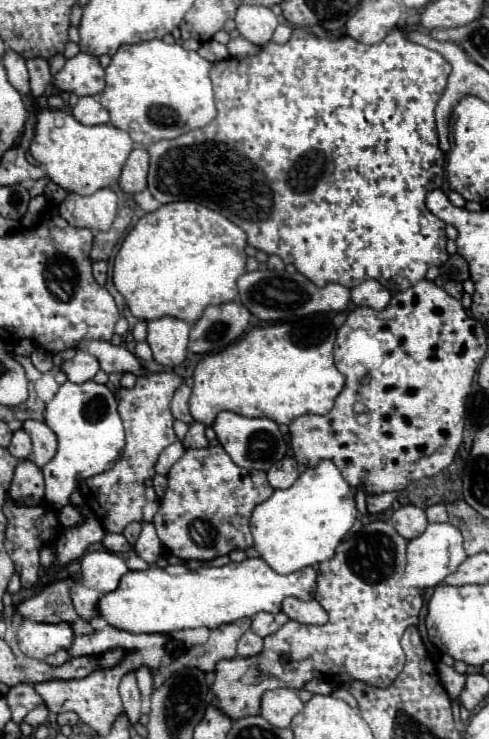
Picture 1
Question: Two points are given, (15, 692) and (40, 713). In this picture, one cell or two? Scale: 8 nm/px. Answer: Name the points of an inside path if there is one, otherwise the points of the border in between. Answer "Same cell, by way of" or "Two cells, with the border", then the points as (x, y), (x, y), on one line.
Two cells, with the border (23, 721), (26, 718), (26, 715), (28, 715), (28, 713), (32, 711), (32, 709), (35, 709), (36, 707), (38, 707), (38, 705), (44, 704)

